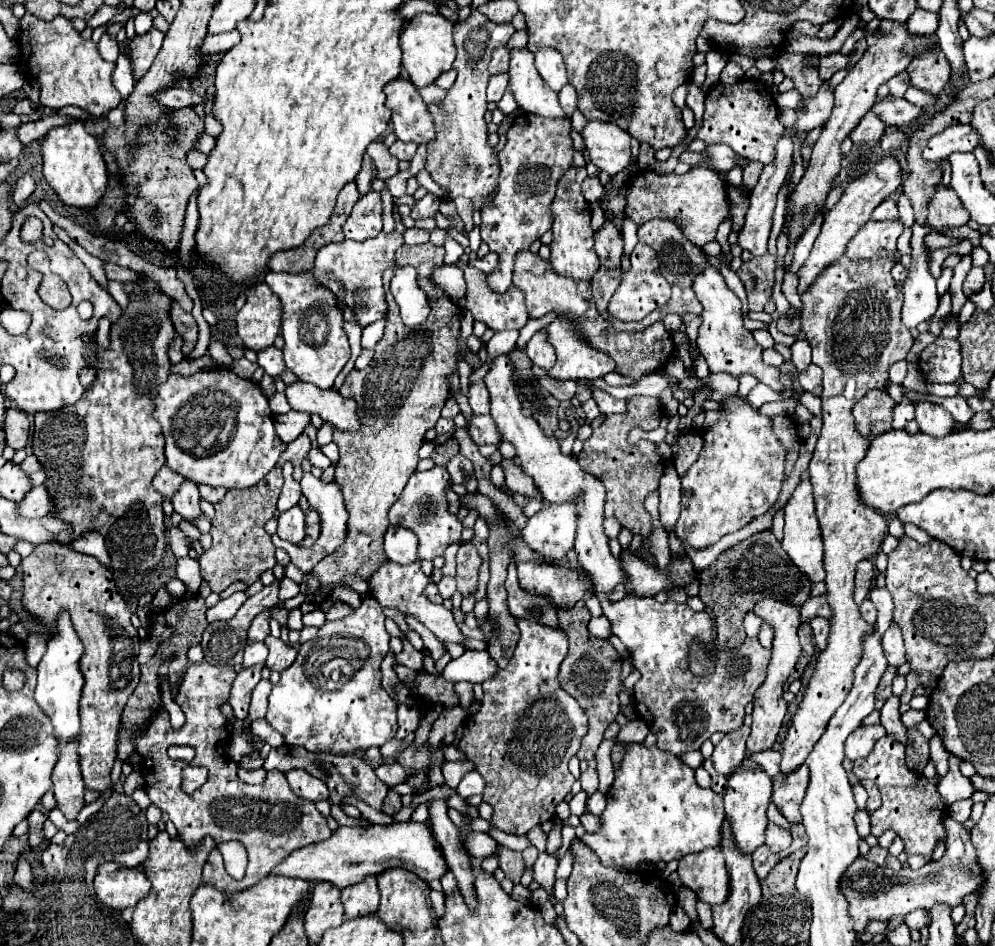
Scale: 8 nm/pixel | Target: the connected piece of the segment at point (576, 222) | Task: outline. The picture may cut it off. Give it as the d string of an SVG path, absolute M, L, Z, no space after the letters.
M574 166L570 170L566 170L566 174L560 178L558 182L558 190L556 190L556 198L552 202L552 216L554 216L554 238L550 244L550 264L552 270L560 276L572 278L572 280L592 280L594 274L600 268L600 260L594 252L594 238L592 238L592 226L590 226L590 206L584 200L582 192L580 192L580 184L586 178L586 170L576 170Z

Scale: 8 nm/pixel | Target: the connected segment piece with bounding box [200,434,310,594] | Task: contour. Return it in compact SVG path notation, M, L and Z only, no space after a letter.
M300 434L294 442L288 444L286 452L280 456L278 464L264 480L260 480L256 486L246 490L228 490L224 500L214 506L216 518L212 520L212 530L210 530L212 548L200 556L202 578L210 584L212 592L220 594L236 580L242 580L250 586L252 582L258 580L258 576L264 570L270 570L276 564L276 558L274 558L276 548L270 540L270 534L264 530L264 524L276 512L276 500L282 488L282 464L290 460L294 464L294 480L300 482L304 476L300 464L308 454L308 450L310 450L310 438L306 434Z

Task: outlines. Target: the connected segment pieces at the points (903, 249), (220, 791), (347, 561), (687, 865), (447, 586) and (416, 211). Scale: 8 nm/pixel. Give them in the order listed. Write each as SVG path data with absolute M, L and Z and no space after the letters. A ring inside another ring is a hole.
M905 227L903 233L897 240L897 250L902 254L910 254L911 253L911 228Z
M208 662L190 664L182 676L182 684L174 698L186 714L186 724L180 730L172 730L168 712L160 710L148 726L148 732L136 740L136 750L144 758L142 774L146 782L146 792L152 804L158 806L164 814L168 814L168 818L178 830L180 840L188 848L196 848L206 836L212 836L216 844L238 840L246 846L248 870L242 880L234 880L232 876L228 876L218 848L210 852L210 862L204 864L204 882L228 894L246 890L266 878L270 870L288 856L288 852L300 846L308 846L312 842L322 842L332 834L326 818L316 810L314 802L296 796L290 790L284 774L268 772L262 786L250 786L238 780L238 764L224 756L224 750L220 748L228 746L230 730L228 720L218 710L218 706L228 700L230 684L234 678L236 672L230 666L212 666ZM172 744L194 746L196 758L188 764L182 760L170 760L166 750ZM198 758L202 758L202 764L198 764ZM186 766L206 766L210 770L206 784L192 794L186 794L180 786L180 772Z
M432 242L418 246L402 246L396 252L398 266L414 266L418 270L418 286L428 294L432 312L426 328L408 330L398 314L398 304L390 292L392 270L384 272L384 288L388 302L388 316L382 340L376 344L374 358L364 370L352 370L340 394L344 398L354 398L360 410L360 432L342 432L334 430L334 442L340 448L340 462L336 466L336 482L342 486L344 504L350 514L348 518L348 536L344 544L324 556L312 576L318 580L318 592L322 598L330 600L334 588L348 588L342 580L348 574L368 580L380 564L388 558L384 552L384 532L388 528L388 508L400 498L404 484L416 472L420 462L418 450L422 446L426 430L434 428L440 418L440 408L448 400L446 376L456 370L454 354L458 352L458 332L460 332L460 310L446 298L440 296L438 288L430 284L430 272L444 258L444 248L434 246Z
M720 846L684 856L678 864L678 874L682 884L696 890L700 900L710 906L722 904L728 896L728 872Z
M442 577L437 587L442 598L450 598L456 592L456 580L451 577Z
M426 194L422 200L416 202L416 206L412 208L412 218L418 220L418 218L428 218L428 216L434 216L434 212L438 212L438 204L440 204L440 198L436 198L434 194Z

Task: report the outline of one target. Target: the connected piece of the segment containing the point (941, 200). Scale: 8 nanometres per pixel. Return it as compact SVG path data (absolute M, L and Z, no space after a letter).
M936 186L936 196L932 196L928 204L928 224L932 228L952 228L962 226L970 220L964 204L952 192L950 186Z

